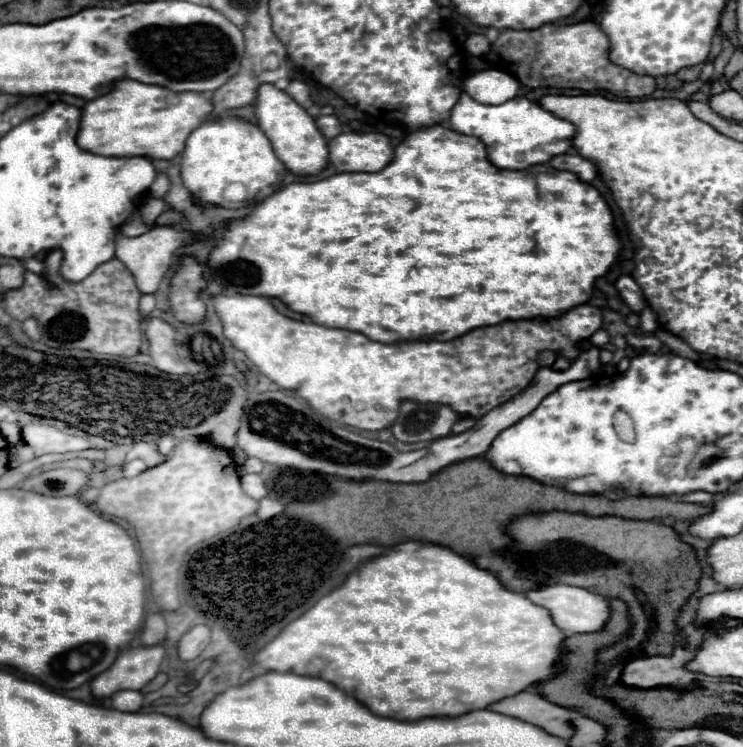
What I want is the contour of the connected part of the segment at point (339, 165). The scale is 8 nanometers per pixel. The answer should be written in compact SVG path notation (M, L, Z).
M342 133L328 141L328 149L336 171L380 171L392 159L392 143L382 133Z

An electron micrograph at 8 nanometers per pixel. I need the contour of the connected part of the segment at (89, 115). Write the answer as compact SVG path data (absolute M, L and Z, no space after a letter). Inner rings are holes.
M122 79L114 89L82 107L78 145L86 151L108 157L150 157L174 159L184 151L188 135L200 127L214 111L212 97L206 93L174 93L160 85L146 85Z

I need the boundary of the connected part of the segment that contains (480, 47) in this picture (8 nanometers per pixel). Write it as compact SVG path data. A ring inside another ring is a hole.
M474 33L474 35L470 35L470 37L466 39L464 47L466 47L466 51L468 51L470 55L484 55L484 53L488 53L490 43L488 43L488 39L486 39L484 35Z

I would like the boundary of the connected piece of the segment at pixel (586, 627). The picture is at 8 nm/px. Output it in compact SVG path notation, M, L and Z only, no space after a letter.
M550 585L550 587L540 587L540 589L534 589L534 591L528 591L526 597L536 603L536 605L542 605L546 607L552 617L554 617L554 623L566 633L566 635L578 635L578 633L596 633L596 631L602 631L612 615L612 609L610 609L610 599L598 595L598 593L592 593L588 589L582 589L582 587L570 587L570 585Z

